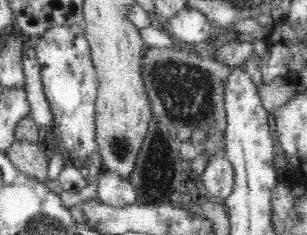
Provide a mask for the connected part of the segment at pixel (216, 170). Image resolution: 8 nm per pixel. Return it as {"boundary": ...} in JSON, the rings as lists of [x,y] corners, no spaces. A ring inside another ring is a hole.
{"boundary":[[[223,152],[211,157],[207,168],[201,174],[201,184],[209,192],[209,197],[224,199],[231,192],[233,183],[234,171]]]}

